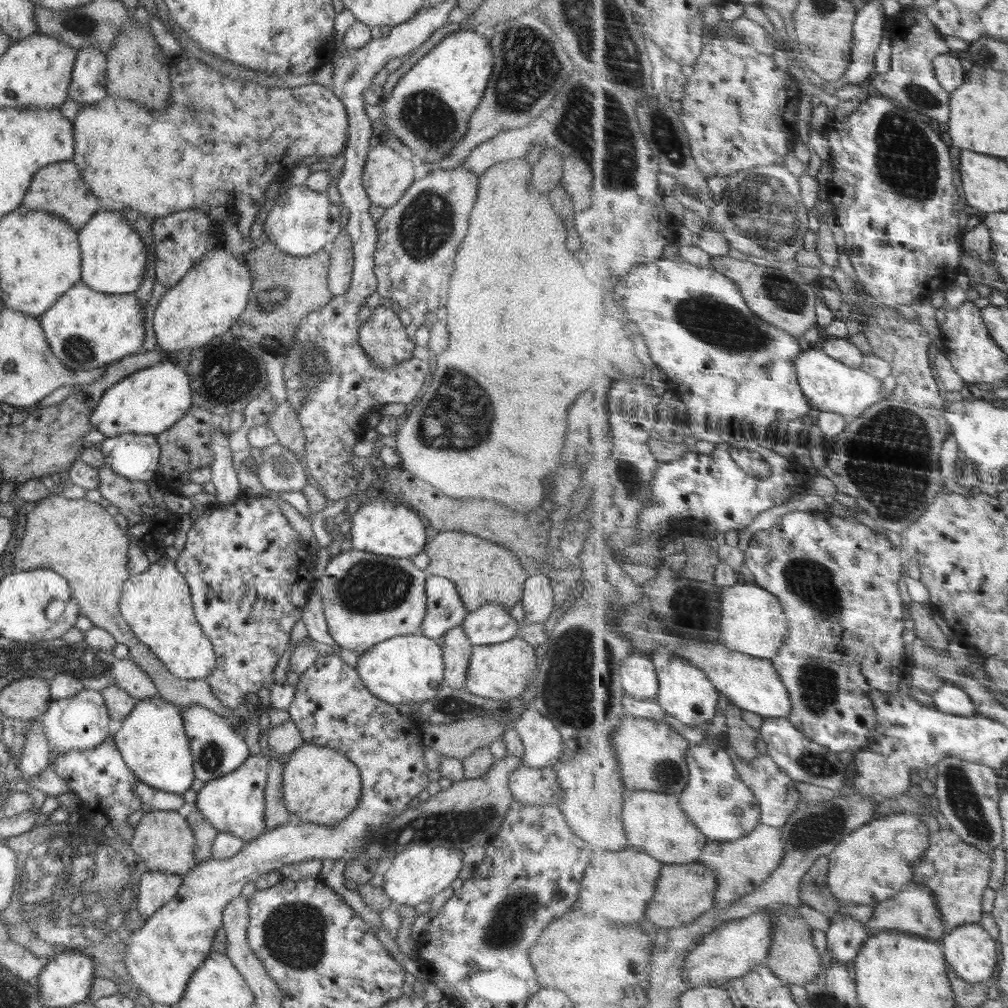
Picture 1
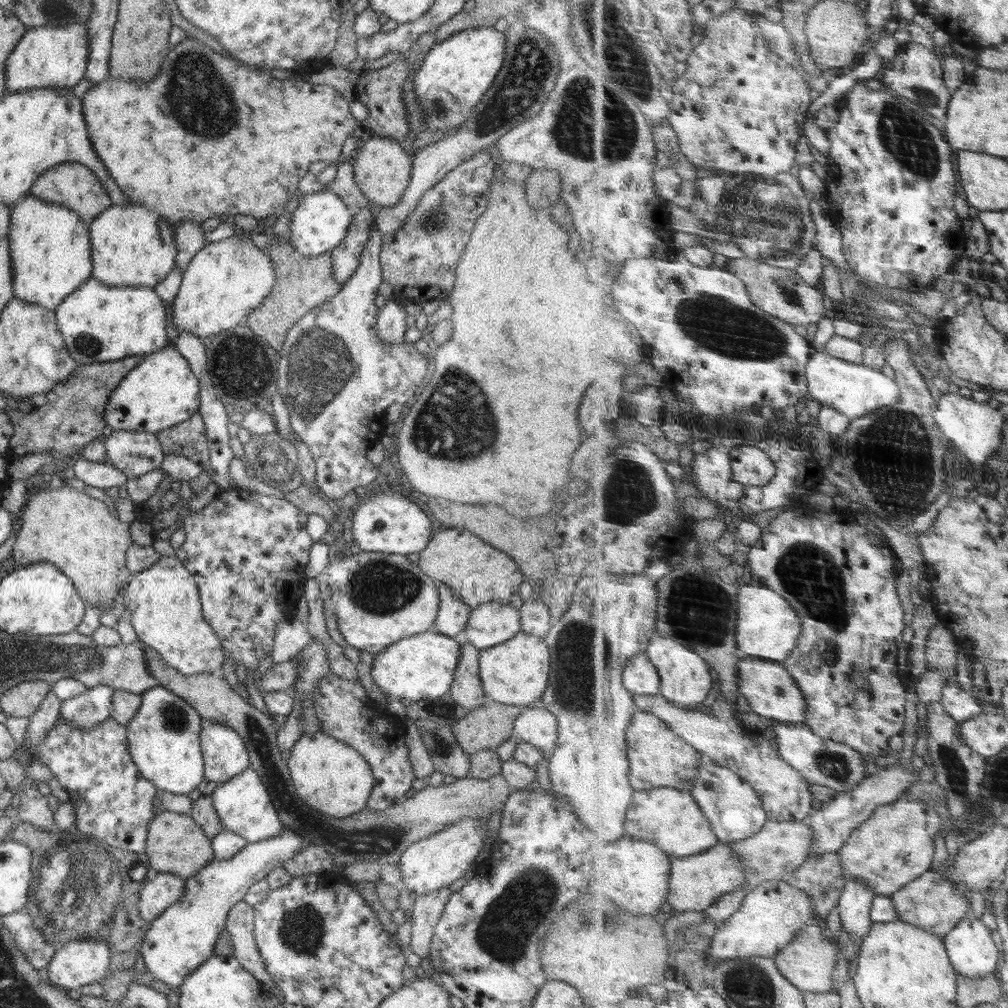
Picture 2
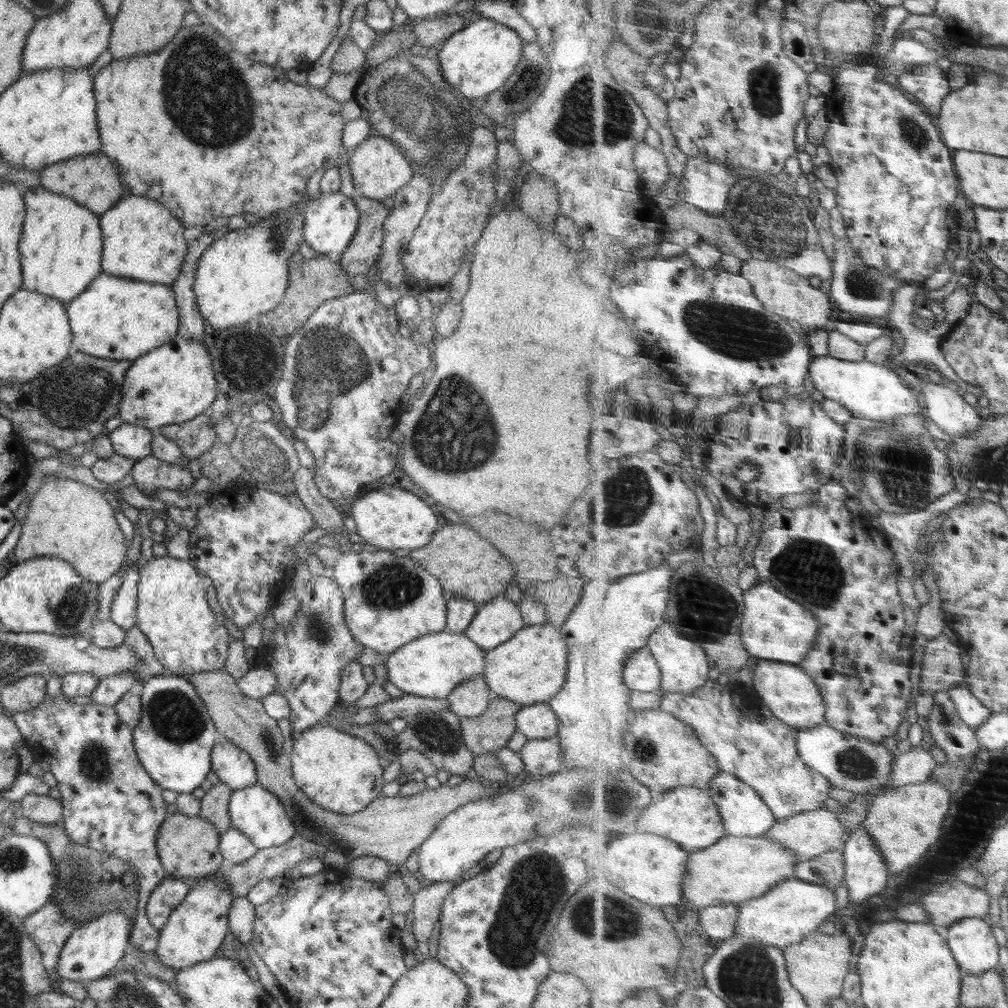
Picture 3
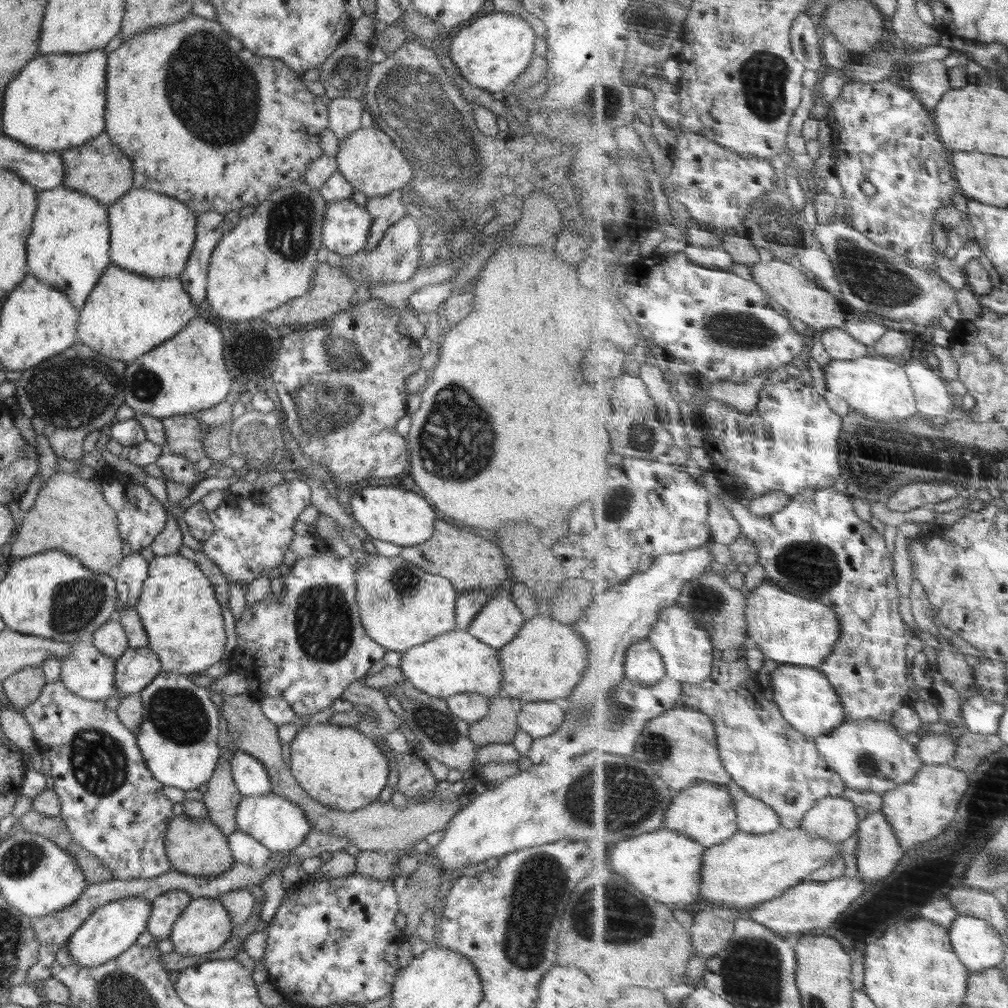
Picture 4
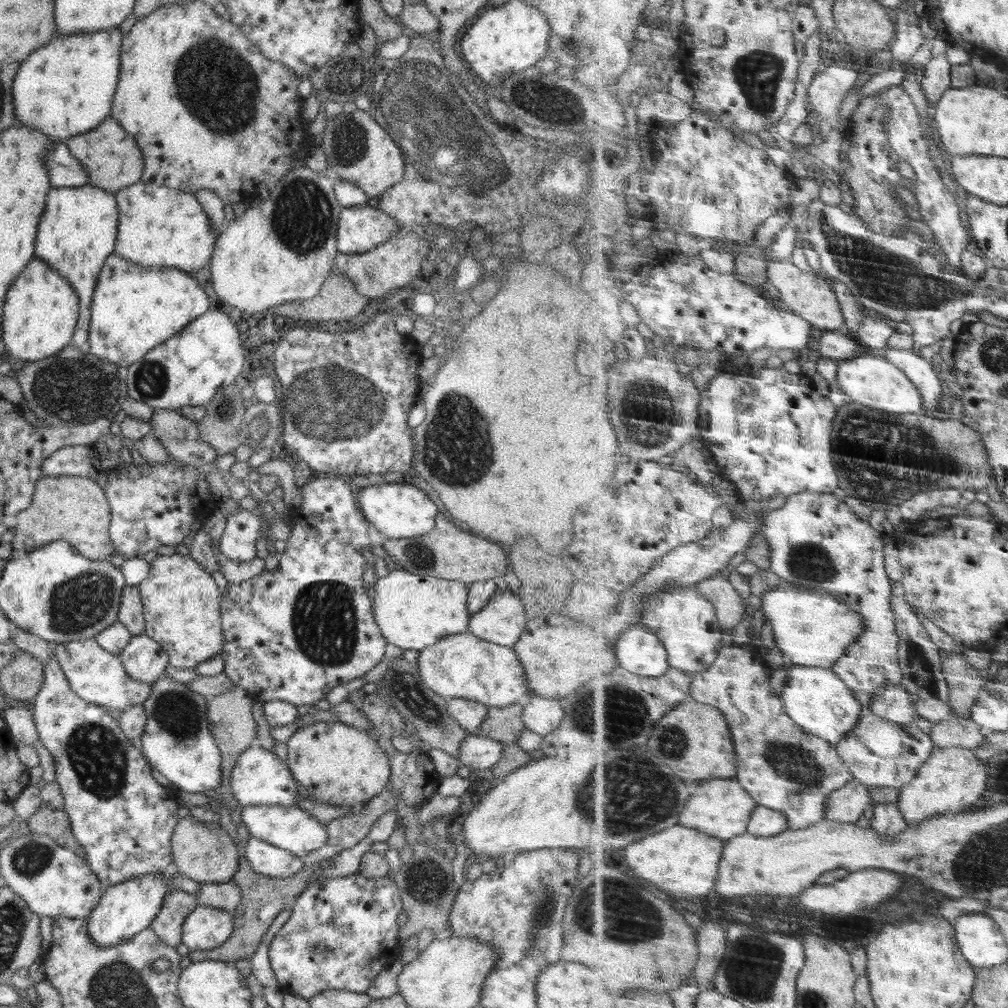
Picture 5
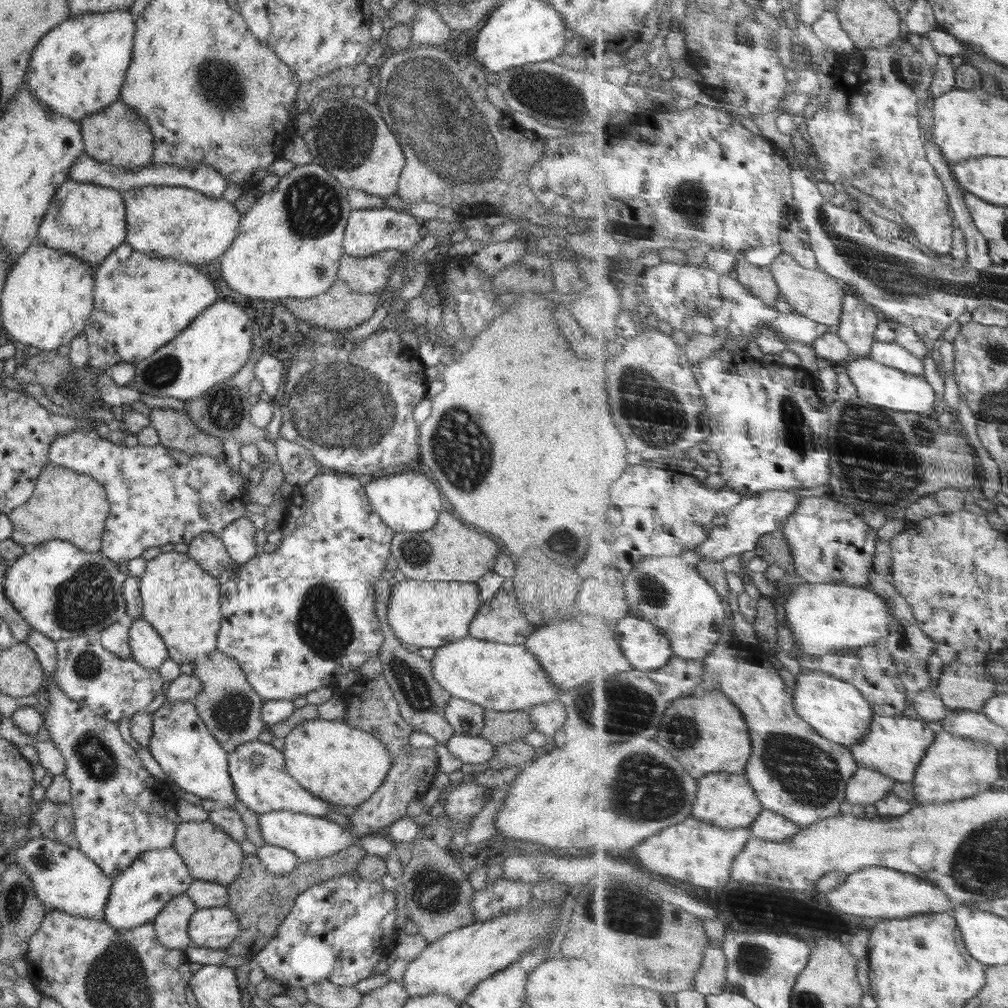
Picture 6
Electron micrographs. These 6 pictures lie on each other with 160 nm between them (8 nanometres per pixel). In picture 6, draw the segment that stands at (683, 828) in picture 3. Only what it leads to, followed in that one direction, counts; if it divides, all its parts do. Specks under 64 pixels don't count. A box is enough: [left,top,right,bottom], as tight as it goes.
[691,771,765,830]

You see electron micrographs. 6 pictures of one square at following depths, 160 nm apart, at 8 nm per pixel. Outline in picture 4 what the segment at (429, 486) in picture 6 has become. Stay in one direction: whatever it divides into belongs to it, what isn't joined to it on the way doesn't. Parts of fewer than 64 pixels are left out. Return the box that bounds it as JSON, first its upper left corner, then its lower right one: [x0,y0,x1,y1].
[350,486,436,547]

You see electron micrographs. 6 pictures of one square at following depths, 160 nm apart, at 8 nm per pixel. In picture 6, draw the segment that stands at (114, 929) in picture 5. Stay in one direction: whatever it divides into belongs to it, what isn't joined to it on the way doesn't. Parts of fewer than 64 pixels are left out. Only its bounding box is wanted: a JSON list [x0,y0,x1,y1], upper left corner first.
[101,846,193,930]

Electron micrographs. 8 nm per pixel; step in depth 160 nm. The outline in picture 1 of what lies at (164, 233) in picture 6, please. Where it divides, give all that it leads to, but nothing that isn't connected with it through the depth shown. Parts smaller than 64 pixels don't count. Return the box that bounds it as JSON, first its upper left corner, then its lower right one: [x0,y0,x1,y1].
[77,210,148,294]

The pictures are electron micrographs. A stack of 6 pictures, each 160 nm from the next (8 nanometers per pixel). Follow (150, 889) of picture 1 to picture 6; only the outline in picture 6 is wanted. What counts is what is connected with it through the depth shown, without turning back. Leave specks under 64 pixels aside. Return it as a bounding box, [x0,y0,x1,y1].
[152,893,196,951]

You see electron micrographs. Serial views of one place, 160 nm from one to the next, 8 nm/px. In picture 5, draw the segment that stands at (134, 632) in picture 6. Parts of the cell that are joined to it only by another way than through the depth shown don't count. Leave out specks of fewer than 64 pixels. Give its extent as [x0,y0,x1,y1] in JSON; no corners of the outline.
[120,633,169,683]

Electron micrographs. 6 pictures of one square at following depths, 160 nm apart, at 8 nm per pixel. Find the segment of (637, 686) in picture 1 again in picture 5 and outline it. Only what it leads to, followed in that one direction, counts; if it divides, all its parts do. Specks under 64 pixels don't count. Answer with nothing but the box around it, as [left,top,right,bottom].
[616,623,670,677]

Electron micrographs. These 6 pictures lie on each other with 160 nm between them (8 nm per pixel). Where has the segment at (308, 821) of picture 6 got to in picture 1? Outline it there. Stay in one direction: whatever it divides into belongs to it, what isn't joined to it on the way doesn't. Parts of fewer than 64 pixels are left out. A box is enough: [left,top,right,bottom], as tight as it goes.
[195,750,272,841]

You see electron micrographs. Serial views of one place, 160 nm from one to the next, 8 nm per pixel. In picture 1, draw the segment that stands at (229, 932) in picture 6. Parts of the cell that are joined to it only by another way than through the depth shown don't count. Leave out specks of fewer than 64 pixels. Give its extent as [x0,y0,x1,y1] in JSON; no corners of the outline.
[124,652,429,1006]

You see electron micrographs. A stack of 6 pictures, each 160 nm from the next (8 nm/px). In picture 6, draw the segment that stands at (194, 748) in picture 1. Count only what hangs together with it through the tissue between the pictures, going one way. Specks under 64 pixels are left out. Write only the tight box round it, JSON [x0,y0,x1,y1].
[227,740,330,817]

